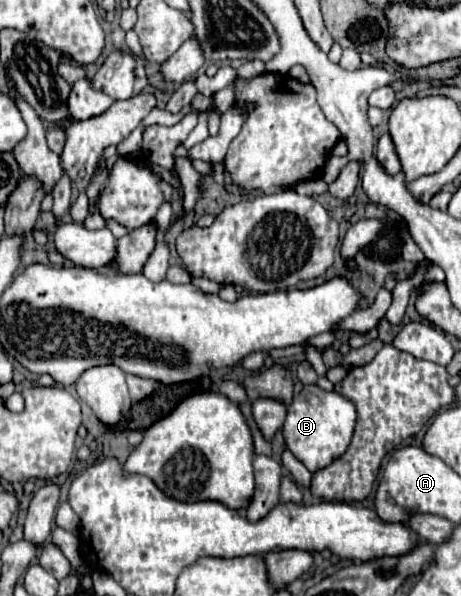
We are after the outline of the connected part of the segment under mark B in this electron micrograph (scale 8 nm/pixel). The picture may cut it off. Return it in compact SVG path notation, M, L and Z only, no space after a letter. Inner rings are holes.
M304 385L304 389L288 405L288 415L284 421L286 447L308 467L310 473L328 467L338 459L350 445L358 411L356 405L336 391L324 391L318 385Z

